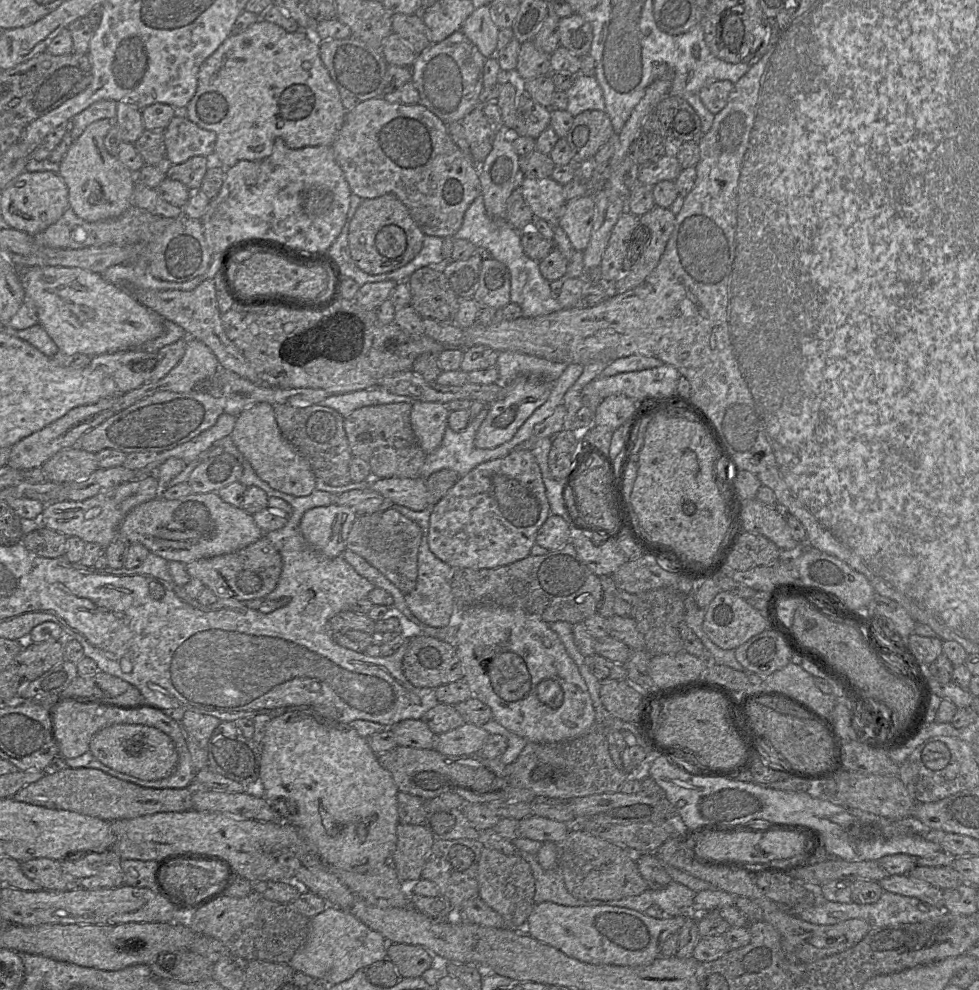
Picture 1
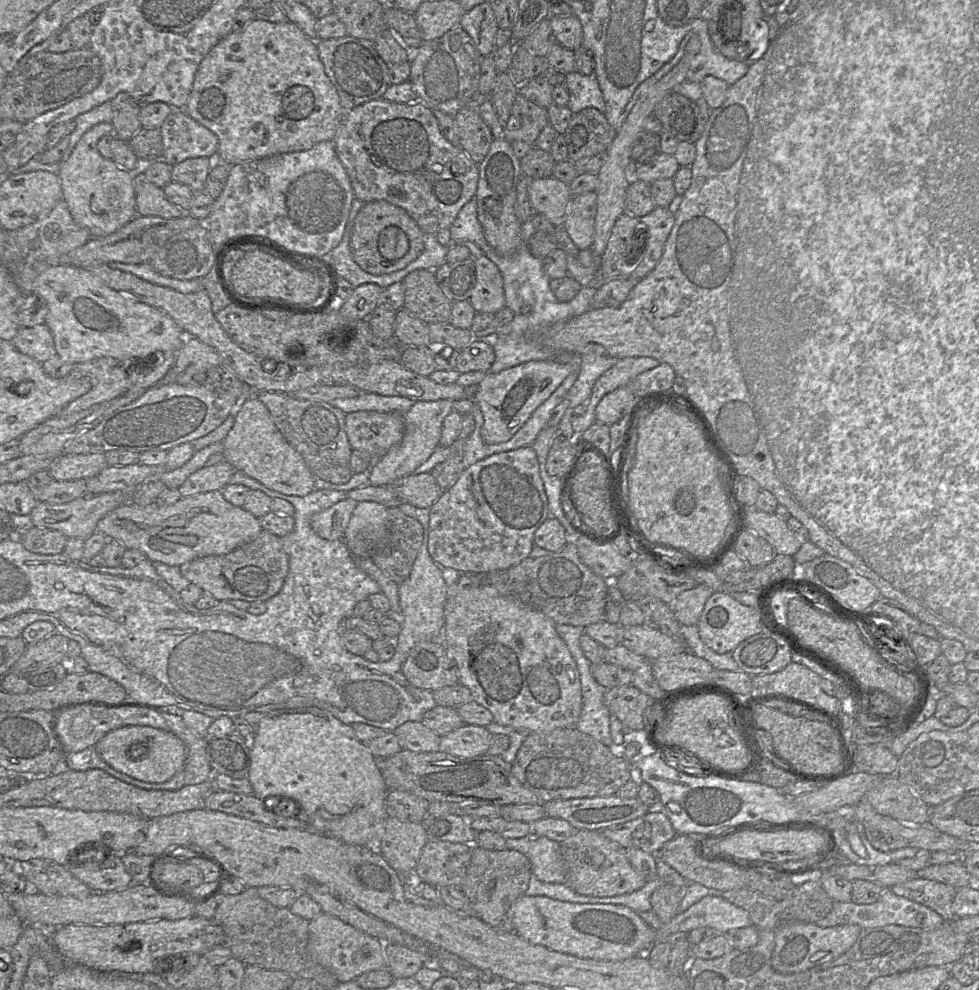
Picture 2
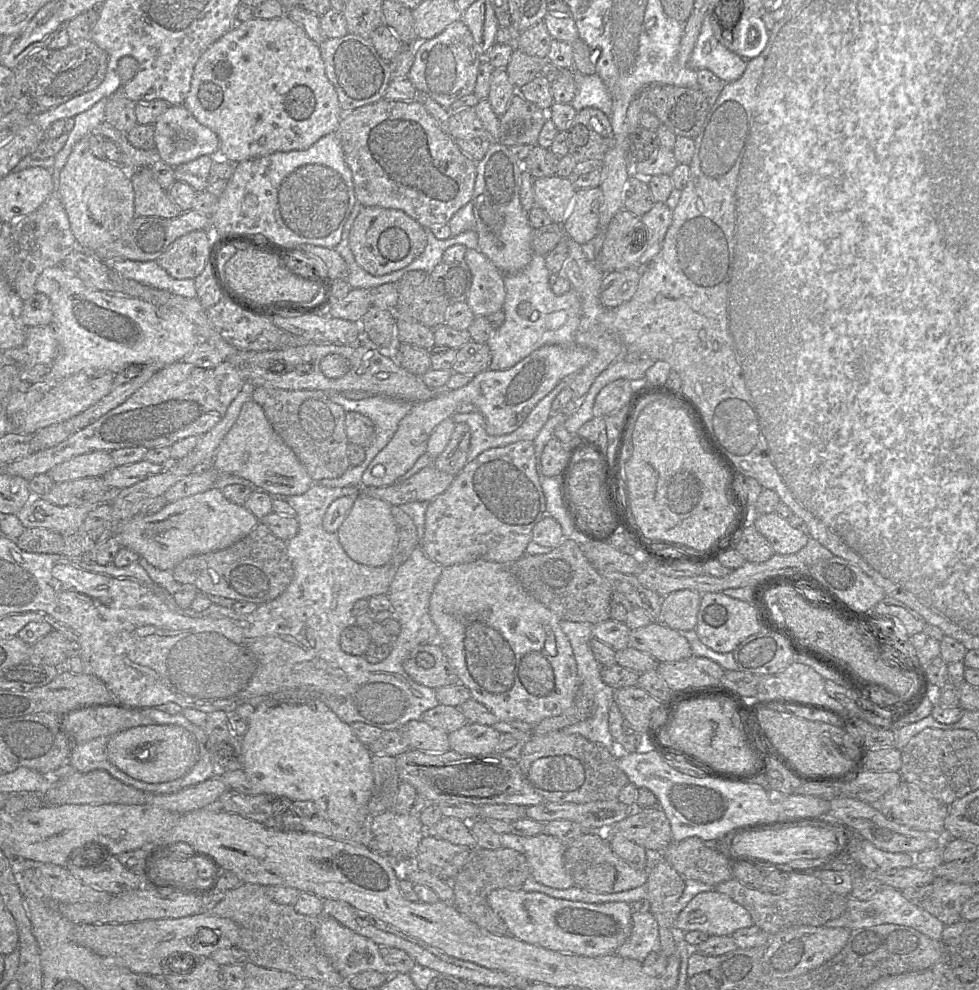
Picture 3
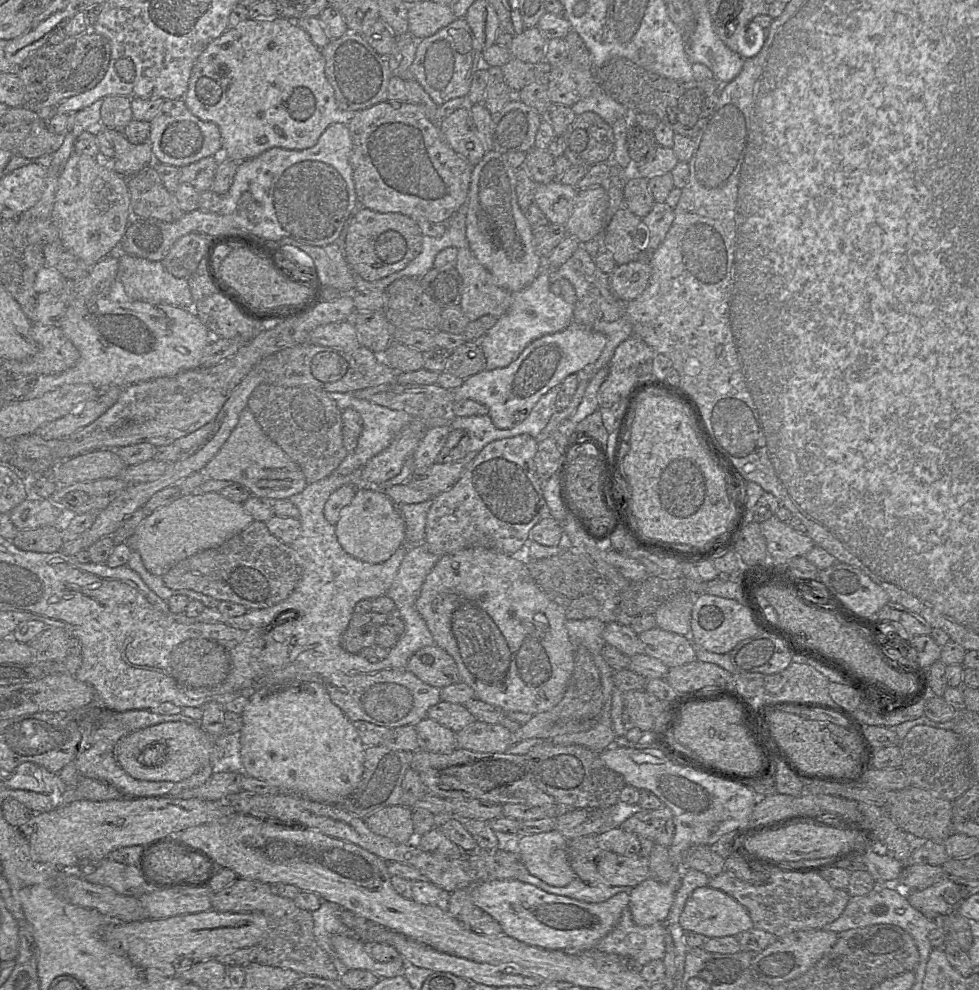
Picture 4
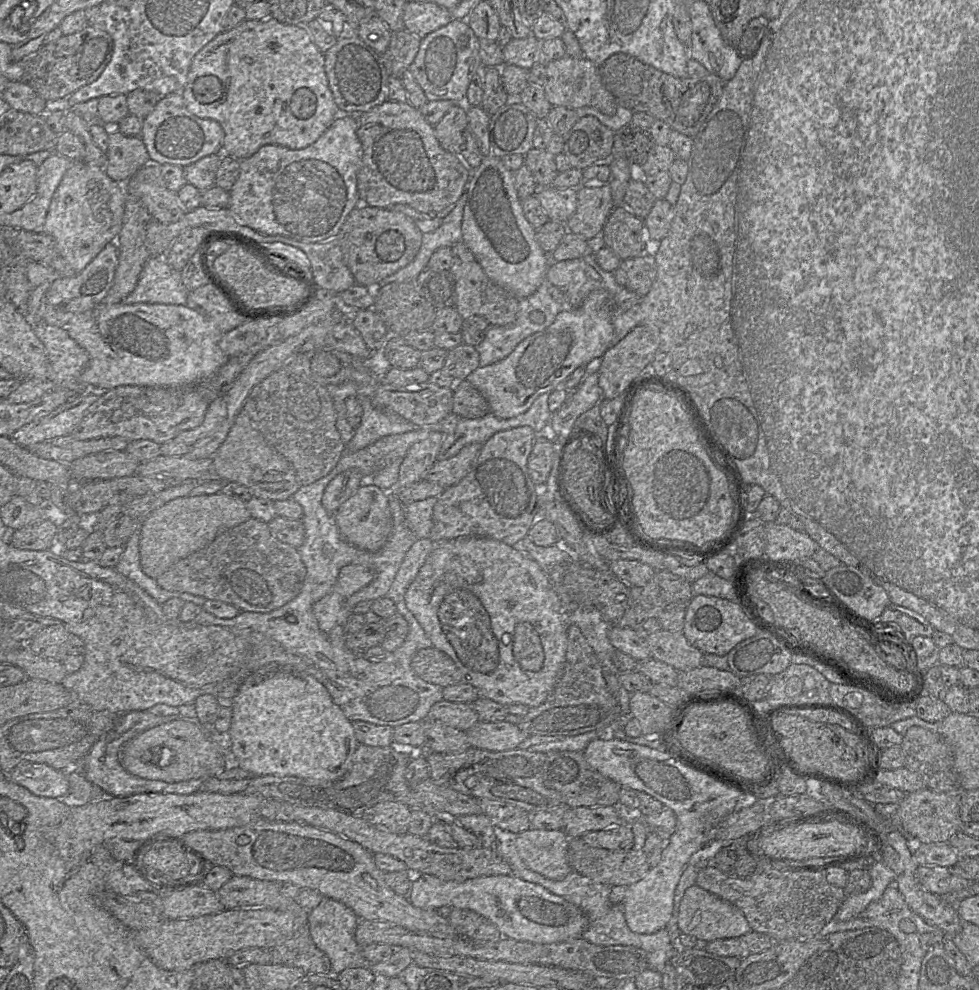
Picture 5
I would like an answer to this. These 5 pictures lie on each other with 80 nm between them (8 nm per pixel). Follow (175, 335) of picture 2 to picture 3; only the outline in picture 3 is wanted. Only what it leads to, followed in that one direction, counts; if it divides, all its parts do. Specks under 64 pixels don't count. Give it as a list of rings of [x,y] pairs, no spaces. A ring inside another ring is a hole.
[[[59,265],[43,270],[36,280],[35,290],[49,297],[53,310],[51,326],[56,334],[58,354],[44,381],[51,388],[82,371],[110,371],[119,374],[131,365],[159,366],[162,369],[182,361],[200,341],[193,324],[180,311],[89,287]]]

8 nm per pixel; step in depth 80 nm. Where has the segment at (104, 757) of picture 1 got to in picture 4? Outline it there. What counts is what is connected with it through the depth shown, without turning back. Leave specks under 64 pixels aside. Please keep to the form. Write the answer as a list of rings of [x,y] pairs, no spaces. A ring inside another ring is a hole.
[[[164,722],[123,737],[114,754],[120,767],[135,779],[180,782],[213,763],[213,747],[214,739],[199,725]]]

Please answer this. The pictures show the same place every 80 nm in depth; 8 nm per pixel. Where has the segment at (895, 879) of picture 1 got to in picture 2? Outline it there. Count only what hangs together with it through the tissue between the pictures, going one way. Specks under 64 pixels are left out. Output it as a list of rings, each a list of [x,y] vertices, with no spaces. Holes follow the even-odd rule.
[[[916,877],[892,886],[891,890],[898,896],[934,910],[944,921],[955,918],[952,902],[957,889],[952,886]]]

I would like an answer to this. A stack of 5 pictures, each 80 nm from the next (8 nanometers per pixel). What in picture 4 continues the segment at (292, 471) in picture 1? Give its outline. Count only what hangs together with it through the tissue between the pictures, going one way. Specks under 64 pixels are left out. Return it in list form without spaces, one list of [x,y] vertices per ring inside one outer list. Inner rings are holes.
[[[247,407],[240,413],[238,423],[219,452],[203,469],[207,479],[234,482],[245,487],[251,496],[272,501],[289,499],[308,485],[300,466],[262,430]]]

